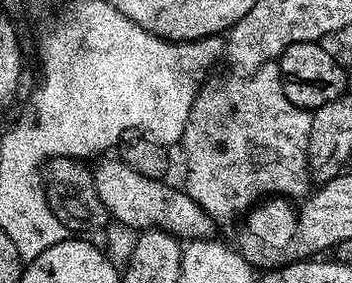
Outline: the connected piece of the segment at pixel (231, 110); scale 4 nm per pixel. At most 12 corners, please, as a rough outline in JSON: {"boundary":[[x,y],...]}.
{"boundary":[[278,63],[199,89],[185,191],[215,218],[306,197]]}

